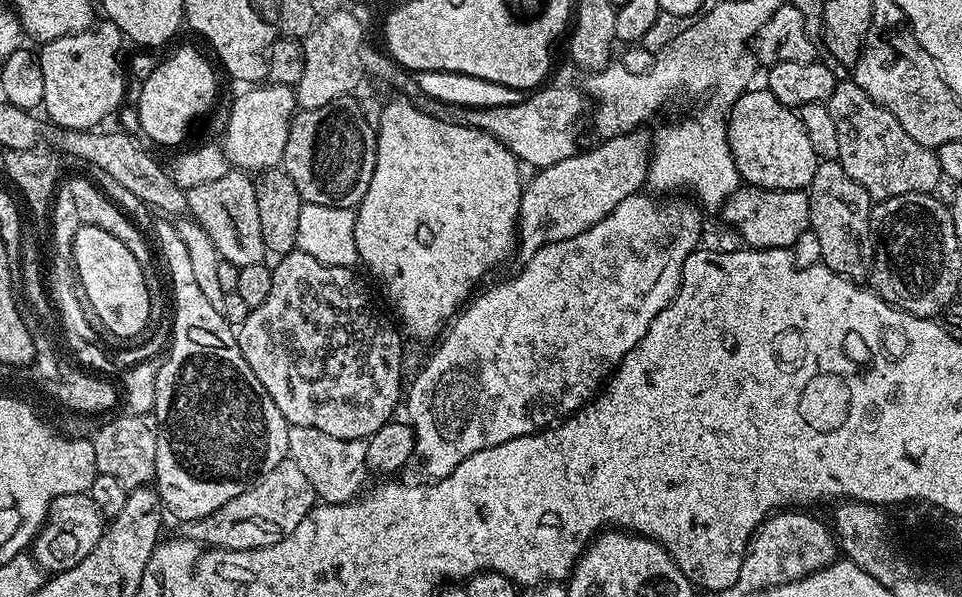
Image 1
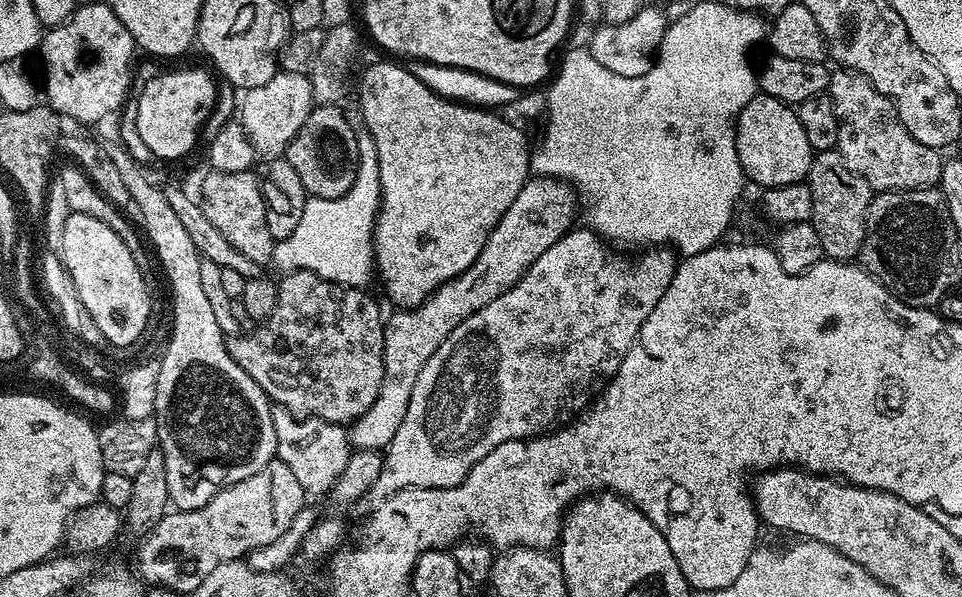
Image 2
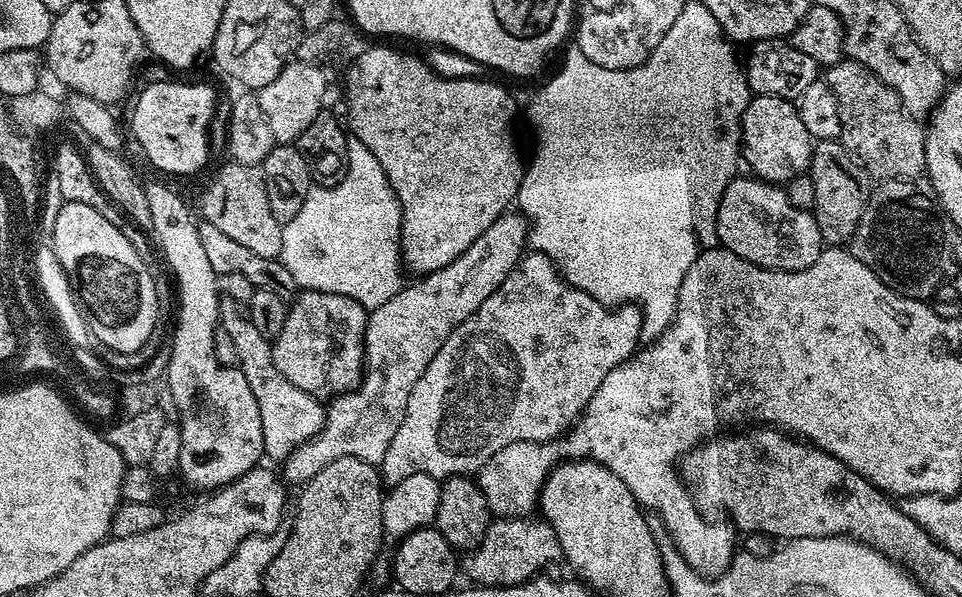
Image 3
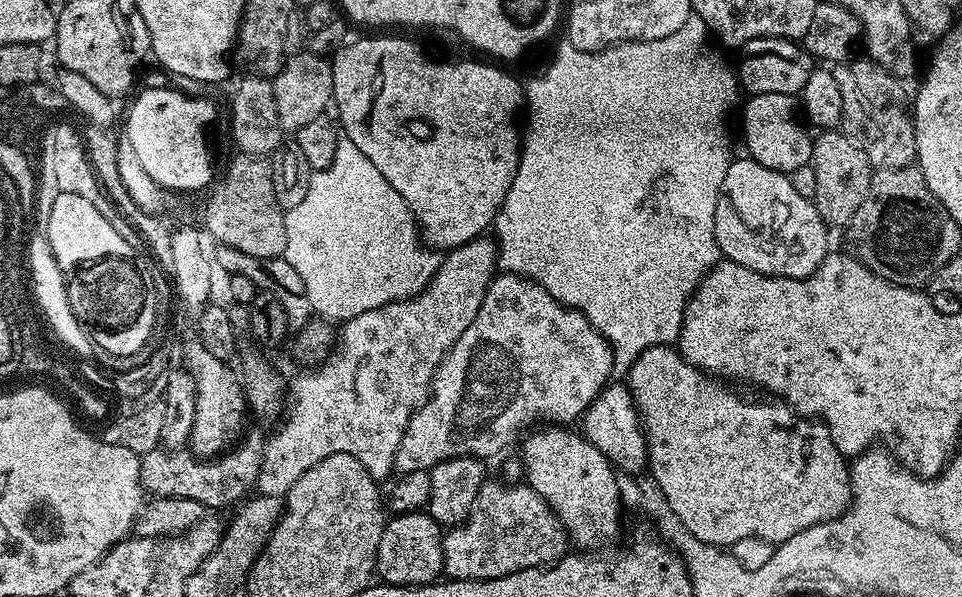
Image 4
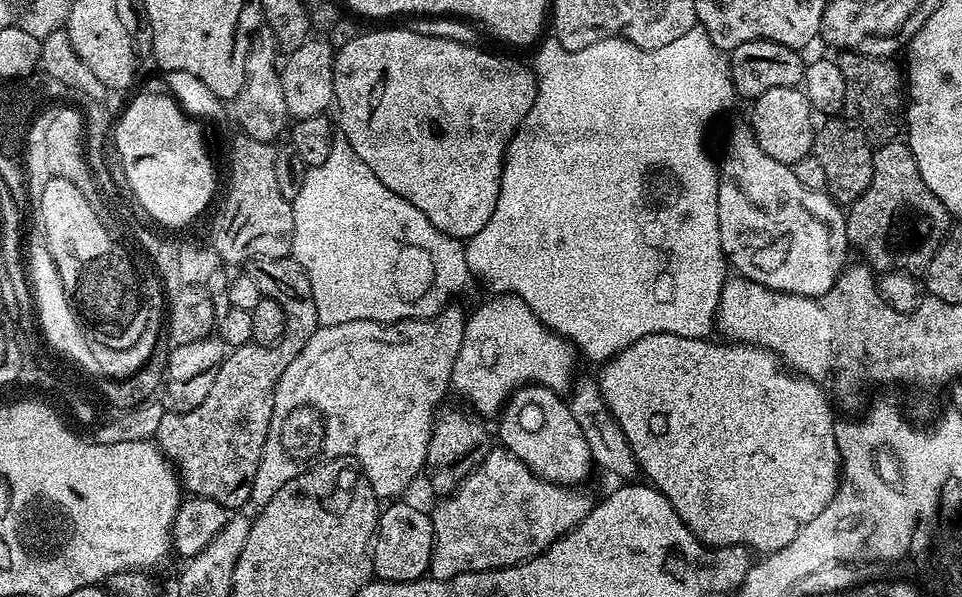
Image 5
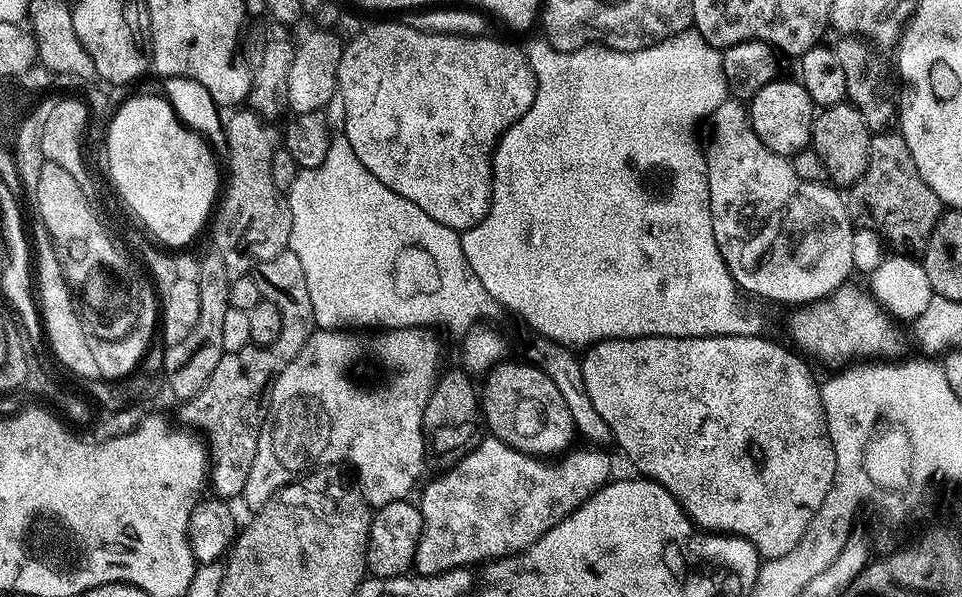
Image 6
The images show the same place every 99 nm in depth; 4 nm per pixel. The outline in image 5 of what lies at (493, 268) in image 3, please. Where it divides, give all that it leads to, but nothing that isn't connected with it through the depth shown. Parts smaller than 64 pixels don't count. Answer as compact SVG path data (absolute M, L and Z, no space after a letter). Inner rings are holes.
M456 307L443 308L438 315L425 320L399 320L393 324L359 320L358 322L342 322L338 326L317 327L310 342L306 342L306 346L302 346L298 358L294 358L294 362L290 362L290 366L286 366L282 378L278 378L278 386L274 390L274 414L270 414L270 430L266 434L266 446L262 446L262 462L258 466L258 474L254 474L251 503L262 506L266 502L270 502L270 498L274 498L274 494L278 494L278 490L282 490L282 486L286 486L286 482L295 480L296 477L304 473L305 468L312 467L321 458L324 460L339 460L341 458L355 460L364 472L365 478L370 482L374 494L381 501L388 502L393 498L403 497L405 495L403 492L411 486L412 479L425 471L424 459L427 454L428 440L432 436L433 419L438 409L445 403L444 395L449 395L454 362L458 358L458 350L462 350L466 312Z

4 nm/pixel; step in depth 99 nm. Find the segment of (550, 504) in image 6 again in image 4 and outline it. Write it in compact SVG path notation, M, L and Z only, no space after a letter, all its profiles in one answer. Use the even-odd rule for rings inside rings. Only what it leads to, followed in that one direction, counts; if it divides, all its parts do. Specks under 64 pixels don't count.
M485 482L468 519L461 527L445 531L443 542L443 575L453 580L493 580L518 570L551 566L570 548L564 524L524 482L517 488Z

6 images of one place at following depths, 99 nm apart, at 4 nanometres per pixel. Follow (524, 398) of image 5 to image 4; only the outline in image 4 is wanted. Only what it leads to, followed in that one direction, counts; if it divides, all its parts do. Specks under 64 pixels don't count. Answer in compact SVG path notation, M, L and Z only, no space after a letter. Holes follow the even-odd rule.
M544 426L539 430L532 430L523 437L524 460L522 472L526 477L528 487L539 494L550 506L550 510L564 524L568 531L568 539L577 549L592 550L595 544L603 540L616 540L620 536L620 482L617 469L587 440L579 431L568 426Z

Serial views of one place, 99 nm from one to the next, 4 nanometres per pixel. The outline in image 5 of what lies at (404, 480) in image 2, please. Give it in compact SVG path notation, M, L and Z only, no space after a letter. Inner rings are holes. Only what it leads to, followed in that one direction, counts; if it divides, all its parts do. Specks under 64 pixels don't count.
M511 294L491 298L467 317L462 350L458 350L452 371L451 391L457 392L473 413L484 418L495 417L509 396L525 384L541 384L543 388L567 393L578 372L578 352L572 341L546 327L522 298Z

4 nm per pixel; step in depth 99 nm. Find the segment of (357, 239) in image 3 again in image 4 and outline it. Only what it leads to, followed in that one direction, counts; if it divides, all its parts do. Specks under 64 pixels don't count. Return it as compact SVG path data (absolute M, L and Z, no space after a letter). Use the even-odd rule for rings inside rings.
M346 135L339 137L330 166L311 173L306 196L298 206L285 211L284 221L286 250L283 258L302 278L313 313L332 322L347 322L358 314L366 314L366 310L378 310L395 300L409 300L431 282L442 261L439 251L426 250L425 245L418 242L416 217L410 206L406 206L402 194L382 178L378 166L374 166Z

